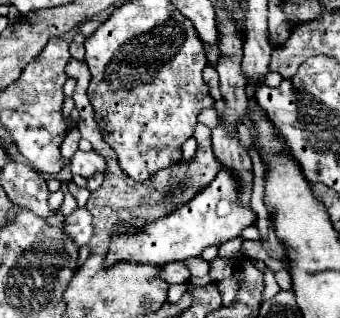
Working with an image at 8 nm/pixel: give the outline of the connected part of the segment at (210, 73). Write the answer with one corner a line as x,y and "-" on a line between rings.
206,65
206,69
204,69
204,81
206,81
206,85
210,87
210,93
212,93
212,97
218,101
218,99
222,99
222,93
220,93
220,81
218,81
218,73
216,73
216,69
212,67
212,65

